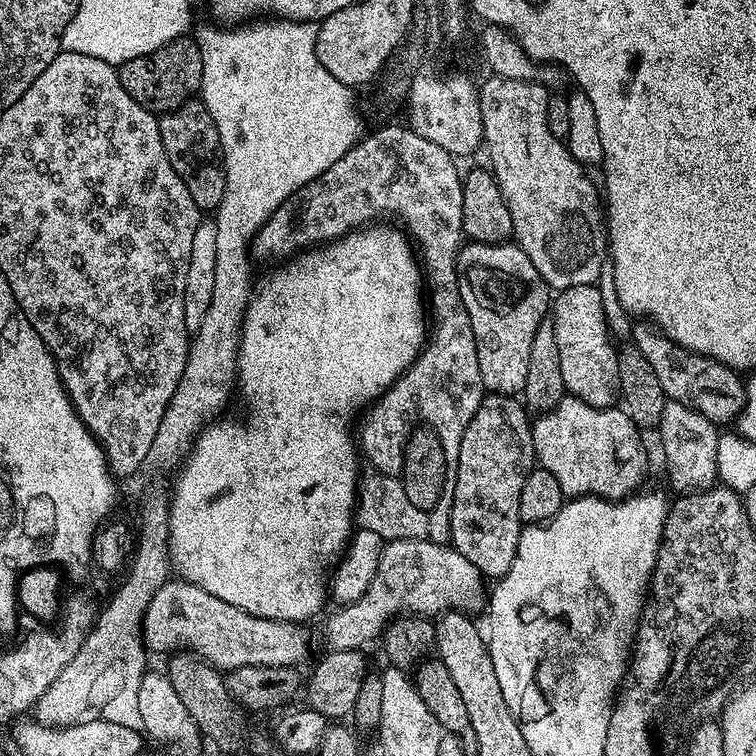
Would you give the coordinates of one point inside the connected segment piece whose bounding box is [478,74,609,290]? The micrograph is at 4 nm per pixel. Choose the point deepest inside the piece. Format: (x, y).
(558, 220)

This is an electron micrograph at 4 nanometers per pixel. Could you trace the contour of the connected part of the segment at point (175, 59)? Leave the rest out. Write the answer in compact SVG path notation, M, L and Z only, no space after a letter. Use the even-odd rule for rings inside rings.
M185 34L154 50L151 56L130 58L126 63L119 65L118 71L126 94L130 94L134 102L145 105L153 114L163 114L175 110L179 104L189 99L190 94L199 89L202 60L195 39Z

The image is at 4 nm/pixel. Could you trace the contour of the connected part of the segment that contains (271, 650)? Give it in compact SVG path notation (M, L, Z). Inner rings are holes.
M169 578L154 594L144 612L144 647L152 654L191 650L217 670L242 666L286 668L299 665L299 660L308 652L308 636L300 629L303 627L268 614L255 616L244 608L247 607L226 602L217 593L189 584L183 578Z

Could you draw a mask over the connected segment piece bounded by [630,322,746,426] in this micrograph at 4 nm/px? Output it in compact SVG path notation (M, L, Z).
M651 322L633 323L630 340L638 350L642 350L642 358L650 362L667 399L682 402L682 406L690 406L690 410L698 410L702 418L710 418L710 422L717 426L731 425L739 416L746 394L745 381L736 369L678 346L678 342L671 340L658 325Z

